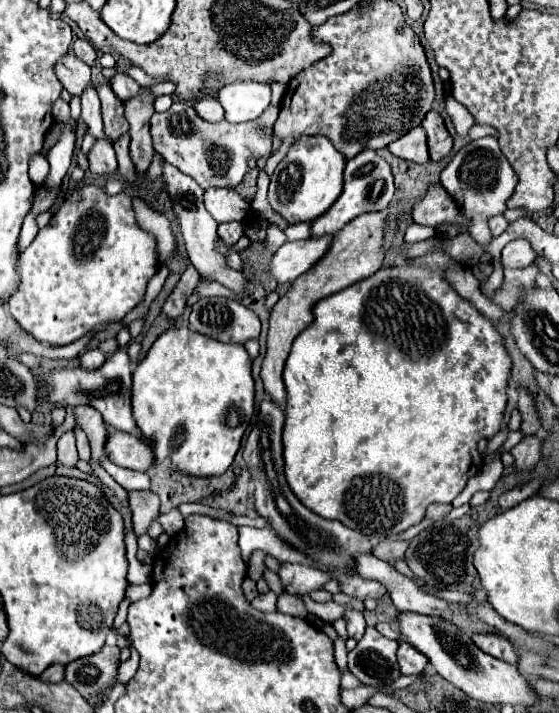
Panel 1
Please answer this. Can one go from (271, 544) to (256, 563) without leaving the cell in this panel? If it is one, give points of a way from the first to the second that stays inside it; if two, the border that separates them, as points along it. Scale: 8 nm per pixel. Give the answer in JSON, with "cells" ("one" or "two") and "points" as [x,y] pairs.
{"cells":"two","points":[[247,567],[249,564],[250,556],[253,551],[262,550],[263,552],[265,552],[266,555]]}

